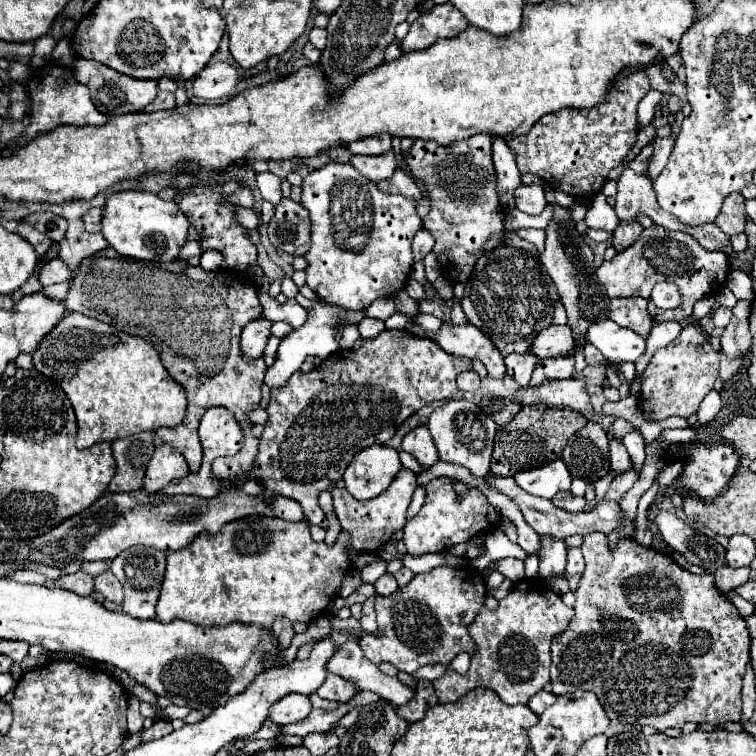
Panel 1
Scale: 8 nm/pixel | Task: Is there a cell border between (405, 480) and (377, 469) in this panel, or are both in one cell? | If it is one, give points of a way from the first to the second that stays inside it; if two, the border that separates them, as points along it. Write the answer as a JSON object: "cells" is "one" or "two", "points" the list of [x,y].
{"cells":"two","points":[[345,488],[349,491],[349,494],[353,495],[355,500],[372,500],[389,488],[391,482],[393,482],[395,476],[397,476],[402,468]]}

